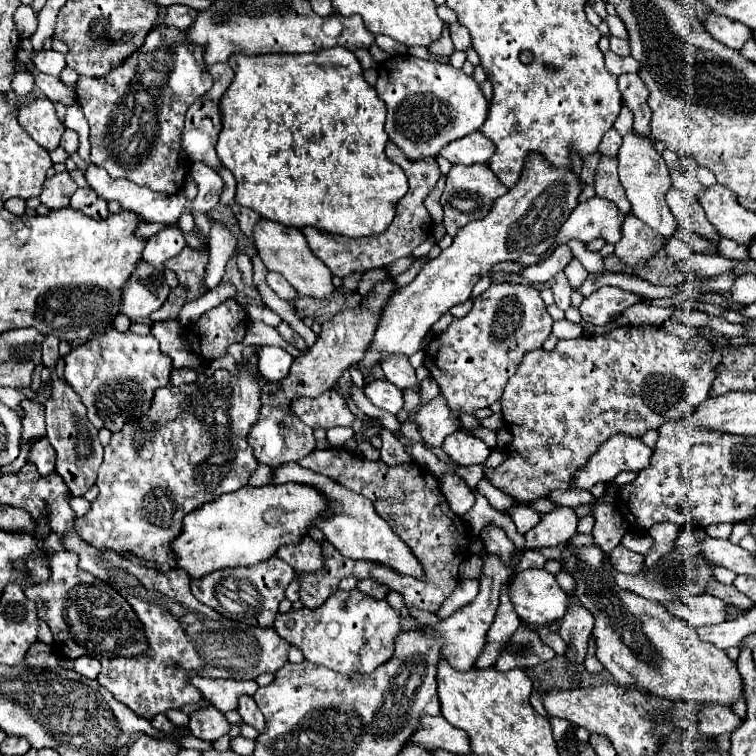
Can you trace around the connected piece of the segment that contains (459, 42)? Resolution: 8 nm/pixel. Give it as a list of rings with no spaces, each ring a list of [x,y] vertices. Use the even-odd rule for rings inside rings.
[[[458,22],[450,24],[450,38],[452,38],[456,50],[468,50],[470,44],[472,44],[472,38],[470,38],[468,30],[462,24],[458,24]]]

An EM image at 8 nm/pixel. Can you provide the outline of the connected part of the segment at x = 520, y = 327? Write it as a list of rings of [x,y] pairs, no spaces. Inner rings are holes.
[[[500,282],[492,284],[480,298],[474,300],[472,310],[464,318],[454,318],[450,328],[432,338],[426,348],[424,366],[430,370],[430,376],[440,386],[440,394],[448,400],[448,406],[458,416],[464,412],[474,412],[478,408],[488,408],[502,396],[502,390],[508,378],[518,370],[518,362],[522,362],[524,354],[536,348],[542,348],[544,340],[552,332],[552,316],[546,310],[546,304],[540,296],[540,290],[534,286],[514,284],[514,282]]]

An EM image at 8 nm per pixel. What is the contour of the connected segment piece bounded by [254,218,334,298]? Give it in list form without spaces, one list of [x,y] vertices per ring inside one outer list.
[[[260,218],[254,226],[254,246],[258,250],[258,256],[262,258],[264,266],[272,272],[282,274],[300,296],[312,296],[312,298],[326,298],[334,294],[332,286],[332,274],[328,266],[322,266],[314,254],[310,254],[310,248],[306,246],[306,238],[300,234],[298,228],[284,226],[280,222],[264,220]]]

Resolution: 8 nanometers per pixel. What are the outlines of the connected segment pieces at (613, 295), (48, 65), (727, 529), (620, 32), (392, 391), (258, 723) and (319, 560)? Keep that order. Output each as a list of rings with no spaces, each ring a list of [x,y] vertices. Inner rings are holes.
[[[602,286],[600,290],[596,290],[594,294],[590,294],[588,298],[584,298],[584,302],[580,304],[580,314],[582,320],[586,324],[592,326],[604,326],[608,324],[616,314],[624,312],[628,306],[642,302],[642,296],[616,288],[616,286]]]
[[[40,50],[36,56],[34,56],[34,64],[40,72],[44,74],[52,74],[52,76],[58,76],[64,66],[66,66],[66,60],[64,60],[64,54],[60,52],[54,52],[54,50]]]
[[[722,522],[722,524],[710,524],[710,526],[706,526],[704,530],[706,530],[706,534],[712,536],[712,538],[728,538],[730,532],[732,532],[732,526]]]
[[[608,16],[608,18],[606,18],[606,22],[608,22],[608,26],[610,26],[610,34],[612,34],[612,36],[628,40],[626,26],[624,26],[624,22],[622,22],[618,16]]]
[[[374,380],[374,382],[368,382],[366,388],[364,388],[368,400],[378,406],[378,408],[384,408],[392,414],[398,414],[404,406],[404,394],[402,390],[398,390],[396,386],[390,386],[390,382],[386,380]]]
[[[242,696],[242,698],[240,698],[240,708],[238,708],[238,712],[240,712],[244,724],[250,724],[252,728],[256,728],[258,734],[262,734],[262,732],[266,730],[266,720],[264,720],[262,712],[258,710],[258,706],[256,706],[256,702],[254,702],[252,698]]]
[[[304,538],[298,546],[282,546],[276,556],[290,564],[298,574],[314,574],[324,568],[322,546],[316,544],[312,538]]]

